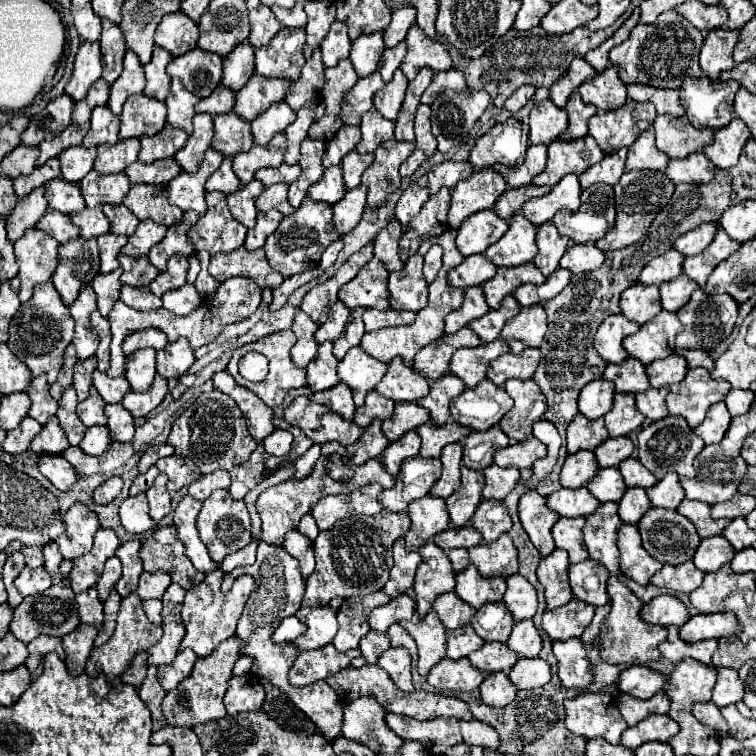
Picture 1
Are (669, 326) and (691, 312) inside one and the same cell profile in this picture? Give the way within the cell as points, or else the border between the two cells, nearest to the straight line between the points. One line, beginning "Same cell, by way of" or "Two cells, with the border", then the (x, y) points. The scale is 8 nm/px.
Two cells, with the border (675, 348), (676, 335), (682, 330), (682, 324), (680, 323), (680, 320), (678, 319), (676, 312)

